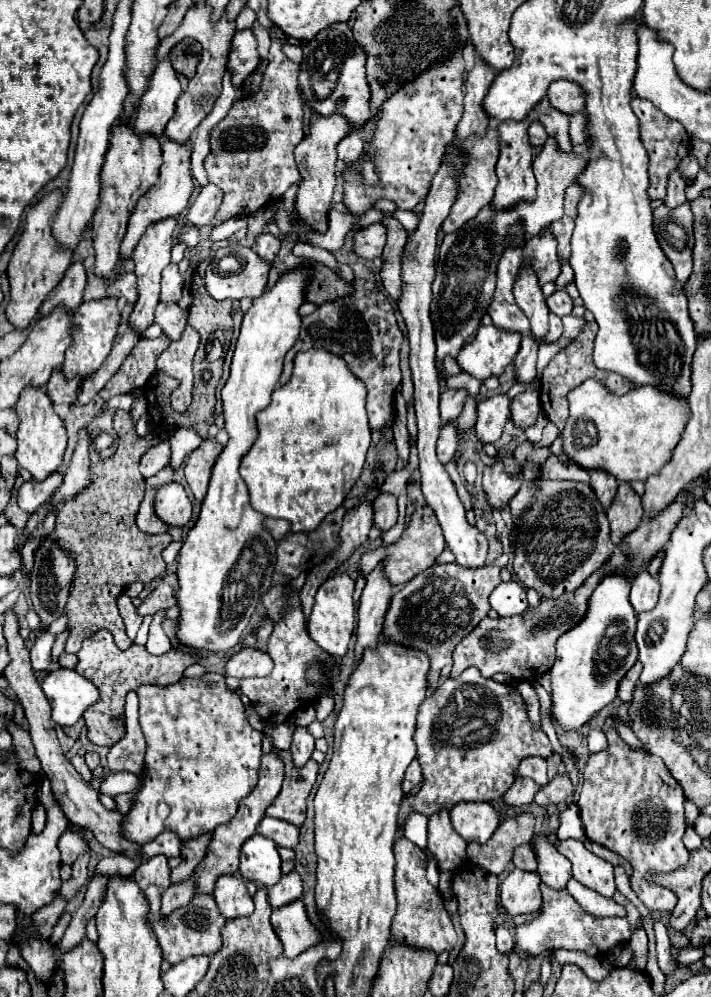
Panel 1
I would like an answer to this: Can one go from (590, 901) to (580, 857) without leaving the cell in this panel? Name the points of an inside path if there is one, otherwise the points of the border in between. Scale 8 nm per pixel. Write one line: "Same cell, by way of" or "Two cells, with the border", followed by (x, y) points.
Two cells, with the border (573, 877), (576, 880), (578, 880), (578, 882), (581, 882), (585, 887), (591, 888), (598, 894), (601, 894), (602, 896), (608, 898), (613, 898)

